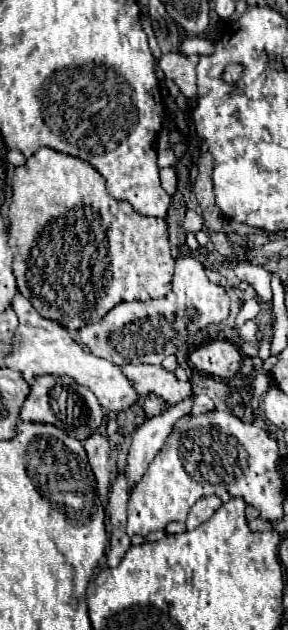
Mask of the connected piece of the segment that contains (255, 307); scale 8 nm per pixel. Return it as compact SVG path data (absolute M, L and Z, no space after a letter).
M253 298L245 302L236 317L235 327L239 327L246 323L248 320L253 320L261 310L261 306L257 298Z

